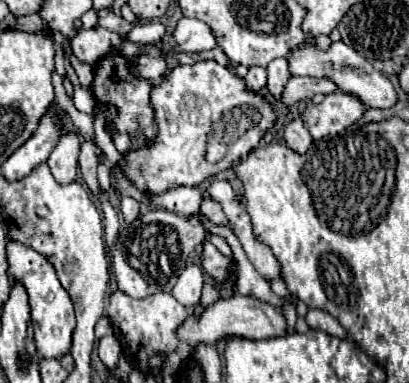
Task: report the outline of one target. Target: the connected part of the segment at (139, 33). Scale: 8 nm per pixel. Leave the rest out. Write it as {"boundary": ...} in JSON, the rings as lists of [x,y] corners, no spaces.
{"boundary":[[[157,22],[155,26],[137,26],[129,32],[129,40],[135,42],[153,42],[161,36],[165,36],[165,26],[161,22]]]}

